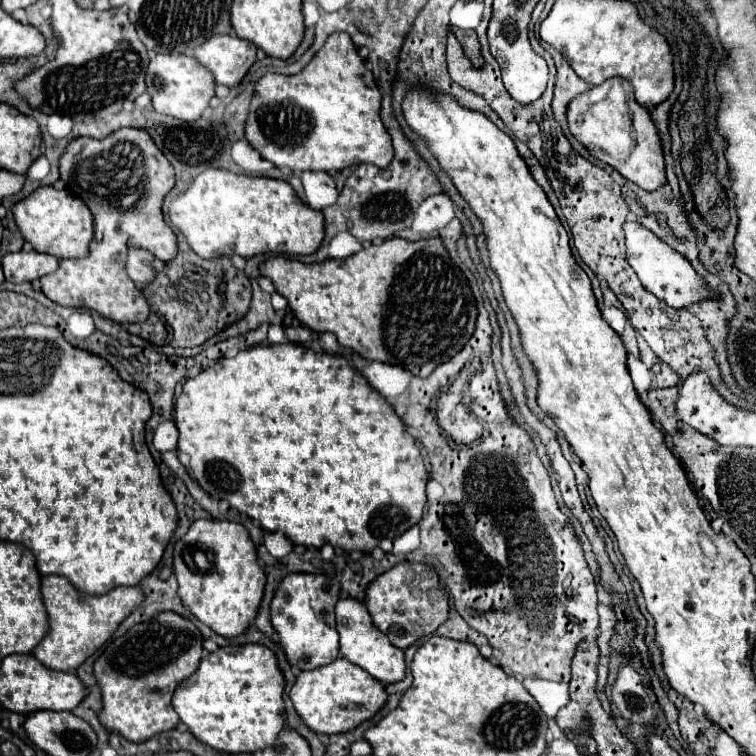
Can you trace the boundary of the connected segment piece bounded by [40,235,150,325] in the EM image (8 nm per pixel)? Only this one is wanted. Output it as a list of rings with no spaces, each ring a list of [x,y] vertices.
[[[118,235],[114,237],[102,237],[100,243],[96,239],[90,241],[90,253],[82,259],[62,259],[60,267],[44,275],[40,279],[42,293],[62,305],[62,307],[74,307],[74,309],[88,309],[96,311],[102,317],[116,321],[120,325],[126,323],[136,323],[136,321],[146,321],[150,307],[146,299],[142,297],[142,291],[128,279],[124,265],[120,263],[124,259],[118,257]]]

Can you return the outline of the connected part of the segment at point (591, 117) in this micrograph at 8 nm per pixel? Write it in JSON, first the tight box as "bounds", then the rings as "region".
{"bounds":[566,77,666,191],"region":[[[612,77],[602,85],[580,93],[568,103],[566,121],[570,133],[590,151],[590,155],[612,165],[624,179],[646,191],[654,191],[666,183],[658,131],[650,121],[648,109],[634,101],[634,91],[628,81]]]}

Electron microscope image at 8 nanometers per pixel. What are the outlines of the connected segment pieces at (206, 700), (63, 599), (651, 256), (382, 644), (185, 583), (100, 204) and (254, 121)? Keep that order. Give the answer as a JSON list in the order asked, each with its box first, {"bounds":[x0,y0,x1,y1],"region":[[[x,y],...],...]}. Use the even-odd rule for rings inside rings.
[{"bounds":[172,645,284,753],"region":[[[226,645],[214,653],[206,653],[188,679],[184,679],[172,697],[172,707],[188,731],[204,745],[224,753],[258,753],[274,743],[284,729],[284,677],[276,665],[274,653],[264,645]]]},{"bounds":[32,575,142,673],"region":[[[52,575],[46,577],[46,583],[42,585],[42,601],[48,613],[50,629],[32,649],[32,655],[50,669],[72,673],[86,657],[110,639],[116,627],[128,617],[128,613],[132,613],[134,605],[142,601],[142,591],[138,587],[116,587],[106,595],[88,595],[74,589],[66,577]]]},{"bounds":[624,221,712,309],"region":[[[628,221],[624,223],[624,235],[626,235],[626,261],[642,281],[644,289],[654,293],[668,307],[682,309],[690,303],[712,297],[712,293],[706,289],[702,279],[692,269],[690,261],[686,261],[680,253],[674,253],[674,249],[666,247],[666,243],[654,237],[654,233],[650,233],[646,227],[638,225],[636,221]]]},{"bounds":[336,597,406,685],"region":[[[350,597],[340,599],[336,603],[336,629],[340,633],[340,655],[344,659],[362,667],[366,673],[370,673],[374,679],[378,679],[384,685],[404,679],[406,675],[404,651],[394,647],[384,633],[378,633],[378,629],[374,629],[372,617],[364,607],[364,603]]]},{"bounds":[174,519,266,639],"region":[[[216,519],[194,521],[188,533],[174,545],[174,575],[178,579],[178,597],[182,599],[182,605],[218,635],[232,639],[244,633],[254,623],[258,605],[262,601],[266,575],[256,561],[256,547],[250,541],[248,531],[240,523],[216,521]]]},{"bounds":[60,127,178,263],"region":[[[122,127],[122,129],[114,131],[112,135],[108,135],[106,139],[78,137],[74,141],[70,141],[66,145],[64,155],[60,157],[60,179],[66,183],[66,189],[72,191],[74,195],[78,195],[94,215],[98,211],[120,213],[118,223],[128,233],[128,245],[146,249],[164,263],[172,261],[176,257],[176,251],[178,251],[176,235],[164,223],[164,215],[162,215],[162,199],[174,187],[174,169],[162,155],[162,151],[154,145],[154,141],[150,139],[150,135],[146,131],[134,129],[134,127]]]},{"bounds":[244,33,392,173],"region":[[[332,33],[310,63],[296,75],[266,73],[256,83],[256,95],[250,101],[248,119],[244,123],[246,141],[276,167],[288,167],[294,173],[326,171],[334,173],[350,165],[372,163],[386,167],[392,161],[392,141],[386,133],[380,115],[380,91],[364,59],[358,55],[348,33]]]}]

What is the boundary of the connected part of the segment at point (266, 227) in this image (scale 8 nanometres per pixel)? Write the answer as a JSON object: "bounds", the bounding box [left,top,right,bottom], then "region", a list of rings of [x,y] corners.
{"bounds":[168,169,324,259],"region":[[[206,169],[192,185],[172,199],[168,215],[178,227],[190,249],[202,259],[238,253],[252,257],[258,253],[314,253],[324,237],[324,215],[294,195],[282,179],[238,175],[222,169]]]}

